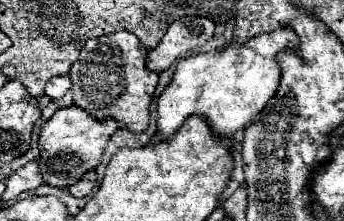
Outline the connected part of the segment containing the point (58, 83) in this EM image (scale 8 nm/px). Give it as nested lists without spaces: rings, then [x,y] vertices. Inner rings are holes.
[[[70,75],[52,77],[52,81],[48,81],[48,85],[46,85],[46,95],[52,97],[52,99],[58,99],[58,97],[64,97],[70,87],[72,87]]]

